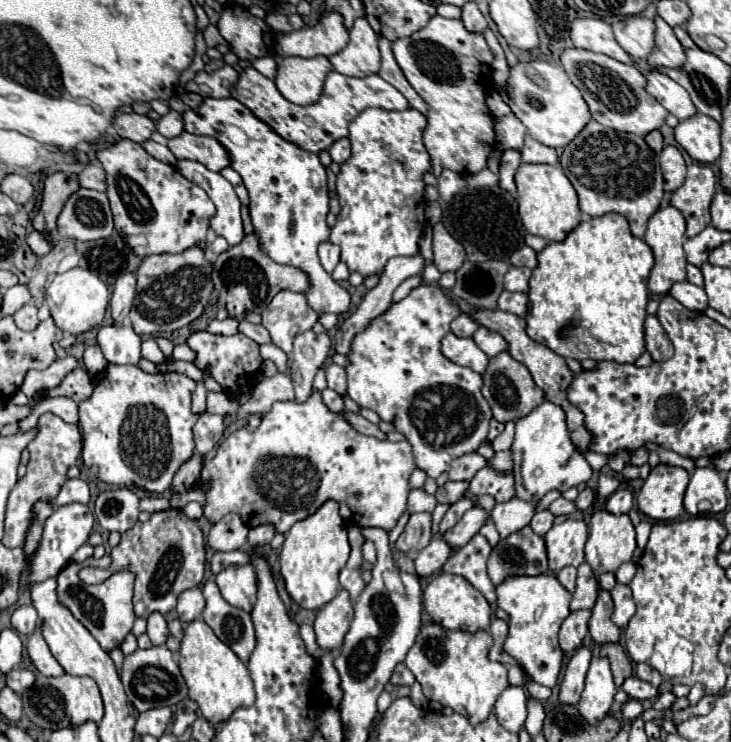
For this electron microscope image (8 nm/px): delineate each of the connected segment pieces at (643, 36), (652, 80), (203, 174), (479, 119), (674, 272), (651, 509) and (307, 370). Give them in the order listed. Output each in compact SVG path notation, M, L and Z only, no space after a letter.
M641 15L625 17L613 23L613 35L617 43L635 59L645 59L651 53L655 45L653 31L655 31L653 21Z
M645 69L643 71L647 83L645 83L645 91L649 95L653 95L669 113L673 113L677 119L687 119L691 115L697 113L689 93L679 85L675 83L673 79L669 79L667 75L655 71L655 69Z
M177 161L177 169L183 177L199 185L215 203L217 213L211 219L211 229L215 231L215 235L225 237L229 245L237 245L243 239L243 223L239 213L241 203L233 185L219 173L209 171L205 165L197 161Z
M441 15L431 17L431 21L409 37L397 39L393 43L393 55L401 67L405 79L427 103L427 129L423 131L423 143L429 151L433 173L439 177L443 169L451 169L461 175L479 173L487 167L487 159L495 147L493 115L485 105L485 93L491 81L491 51L481 33L471 33L463 27L459 19L445 19Z
M673 205L661 207L653 213L653 217L649 219L647 225L647 233L645 233L645 243L651 247L653 255L655 255L655 265L649 273L649 291L653 295L665 295L669 293L671 285L677 281L685 281L687 273L685 273L685 253L683 253L683 241L685 241L685 217L681 217L681 211Z
M659 463L651 469L637 495L639 511L657 521L679 517L683 511L683 493L687 483L689 473L683 467Z
M305 331L295 337L291 353L291 377L295 385L295 401L303 403L311 395L313 377L323 367L331 351L331 339L327 333Z

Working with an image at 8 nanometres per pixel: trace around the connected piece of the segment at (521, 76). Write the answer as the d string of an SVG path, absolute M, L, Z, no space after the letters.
M545 61L517 63L511 67L507 79L509 107L517 119L527 127L529 135L549 147L565 147L591 119L589 107L583 101L579 89L569 81L561 65L551 65Z

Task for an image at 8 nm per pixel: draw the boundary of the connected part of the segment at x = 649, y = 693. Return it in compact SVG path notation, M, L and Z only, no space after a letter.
M629 677L625 683L623 683L623 691L631 697L631 699L655 699L659 695L657 689L653 689L653 685L649 685L647 681L641 681L637 677Z

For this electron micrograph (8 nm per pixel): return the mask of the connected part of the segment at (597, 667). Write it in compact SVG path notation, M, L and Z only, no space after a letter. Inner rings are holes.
M593 657L585 679L585 691L577 705L581 717L585 717L589 725L597 725L609 713L615 691L617 689L611 677L609 661L601 657Z

